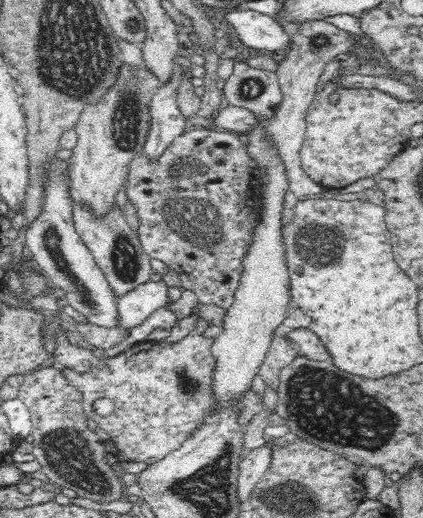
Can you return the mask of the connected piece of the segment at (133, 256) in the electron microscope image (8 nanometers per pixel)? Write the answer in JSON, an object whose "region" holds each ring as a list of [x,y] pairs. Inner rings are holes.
{"region":[[[73,201],[71,205],[71,219],[75,229],[81,234],[82,241],[86,243],[88,249],[92,251],[96,264],[102,267],[110,287],[118,296],[132,292],[134,288],[149,280],[154,272],[150,267],[151,258],[140,242],[139,232],[128,224],[126,215],[122,212],[122,208],[118,208],[118,204],[114,202],[109,210],[101,215],[86,203]]]}

